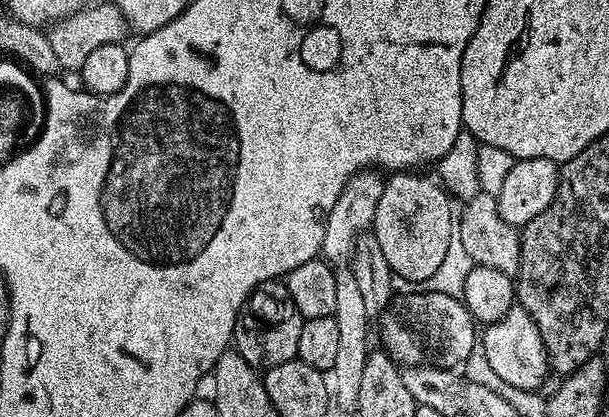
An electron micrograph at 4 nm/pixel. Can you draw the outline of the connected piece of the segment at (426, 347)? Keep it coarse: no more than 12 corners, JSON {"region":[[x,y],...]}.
{"region":[[395,296],[383,348],[401,365],[459,368],[478,345],[460,297]]}

